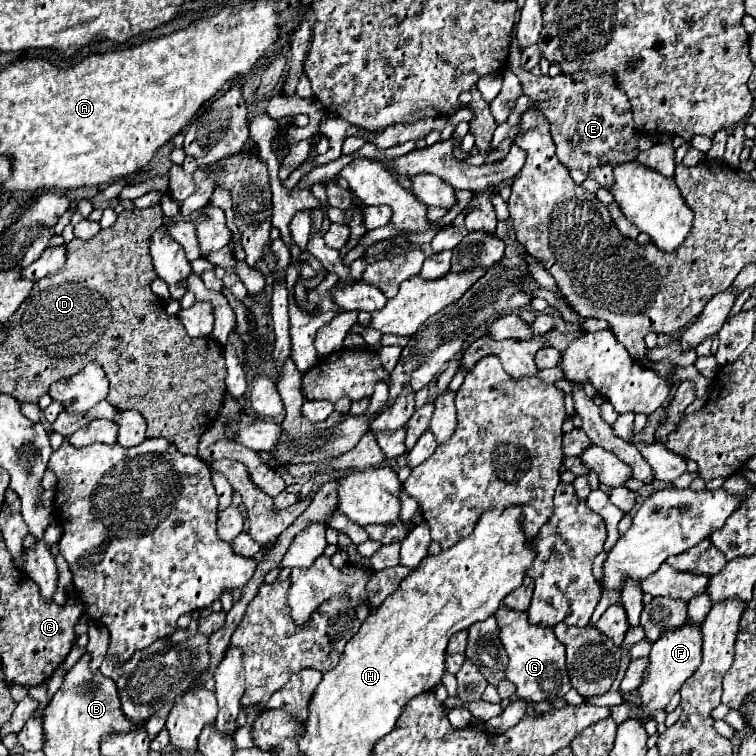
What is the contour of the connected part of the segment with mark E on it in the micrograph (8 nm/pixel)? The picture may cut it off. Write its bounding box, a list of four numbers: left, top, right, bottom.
[507,48,637,187]

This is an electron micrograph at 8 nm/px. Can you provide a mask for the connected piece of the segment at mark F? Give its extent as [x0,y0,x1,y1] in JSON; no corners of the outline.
[639,621,703,715]

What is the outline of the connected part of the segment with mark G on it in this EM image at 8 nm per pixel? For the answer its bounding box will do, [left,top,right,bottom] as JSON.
[495,605,571,703]

